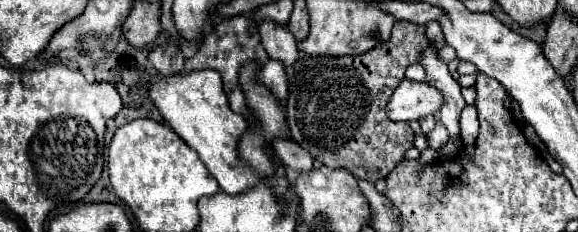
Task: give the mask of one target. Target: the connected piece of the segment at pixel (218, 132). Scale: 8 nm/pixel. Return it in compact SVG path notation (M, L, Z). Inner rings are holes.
M140 69L138 75L142 77L152 103L162 113L166 123L198 153L200 161L216 177L224 193L236 195L258 183L258 177L252 173L252 169L248 169L246 165L238 161L236 145L240 135L246 131L248 123L242 115L230 109L230 103L222 89L220 73L206 69L206 71L174 73L166 77L156 71L152 73L152 71Z

